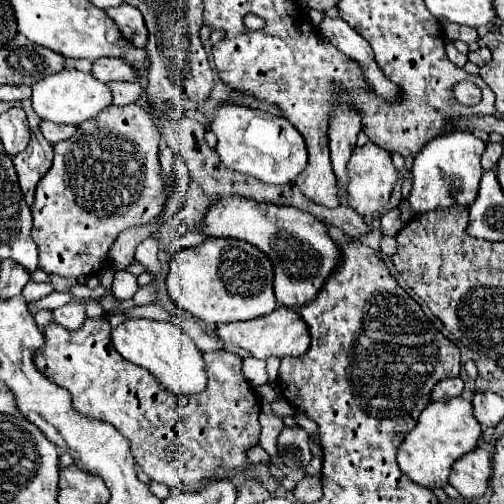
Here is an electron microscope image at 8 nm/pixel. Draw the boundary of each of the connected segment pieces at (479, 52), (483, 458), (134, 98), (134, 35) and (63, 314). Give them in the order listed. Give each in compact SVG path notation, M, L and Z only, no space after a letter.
M480 47L480 49L476 49L476 51L470 51L468 53L468 59L472 61L472 63L476 63L478 67L482 67L482 65L486 65L490 59L492 59L492 53L490 53L490 49L488 47Z
M478 447L458 459L450 473L450 485L466 499L482 497L488 489L490 479L490 455Z
M116 81L108 83L114 91L114 105L132 105L138 103L142 93L144 93L144 83L142 81Z
M122 3L120 7L114 7L114 9L108 9L106 11L120 27L122 35L126 35L136 47L144 47L146 41L148 41L148 29L144 25L144 19L142 19L142 13L128 5L128 3Z
M68 303L54 311L54 319L58 325L66 327L68 331L76 331L86 321L86 311L82 303Z

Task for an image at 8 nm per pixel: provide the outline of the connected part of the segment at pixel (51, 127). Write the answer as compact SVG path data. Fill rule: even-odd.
M42 121L42 123L40 123L40 131L42 131L42 135L46 137L46 141L50 141L50 143L54 145L54 143L60 143L60 141L70 139L70 137L76 133L76 127L74 127L74 125L72 125L72 127L66 127L66 125Z

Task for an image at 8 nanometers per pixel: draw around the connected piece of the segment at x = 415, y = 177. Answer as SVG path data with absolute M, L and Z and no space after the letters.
M452 131L426 143L426 147L414 157L414 165L412 165L412 191L406 199L412 211L428 213L454 205L470 207L476 199L478 183L482 177L480 159L484 149L486 143L474 137L470 131Z

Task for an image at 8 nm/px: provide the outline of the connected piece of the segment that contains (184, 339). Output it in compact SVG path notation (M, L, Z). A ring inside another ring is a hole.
M126 319L124 323L112 329L110 337L114 349L124 359L148 369L174 395L190 395L190 393L204 391L208 377L206 377L202 353L176 323L154 321L154 319Z

